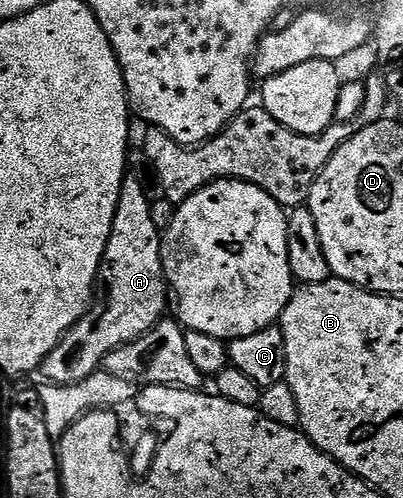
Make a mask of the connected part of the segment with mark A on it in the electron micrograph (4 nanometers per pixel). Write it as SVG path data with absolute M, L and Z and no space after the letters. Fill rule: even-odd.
M127 176L119 192L119 208L115 208L115 224L107 240L107 252L101 261L99 275L100 298L61 338L61 342L43 360L41 369L49 380L79 384L96 370L102 369L107 352L143 338L166 317L165 305L170 305L171 291L165 280L161 259L161 235L151 220L152 201L146 183Z

